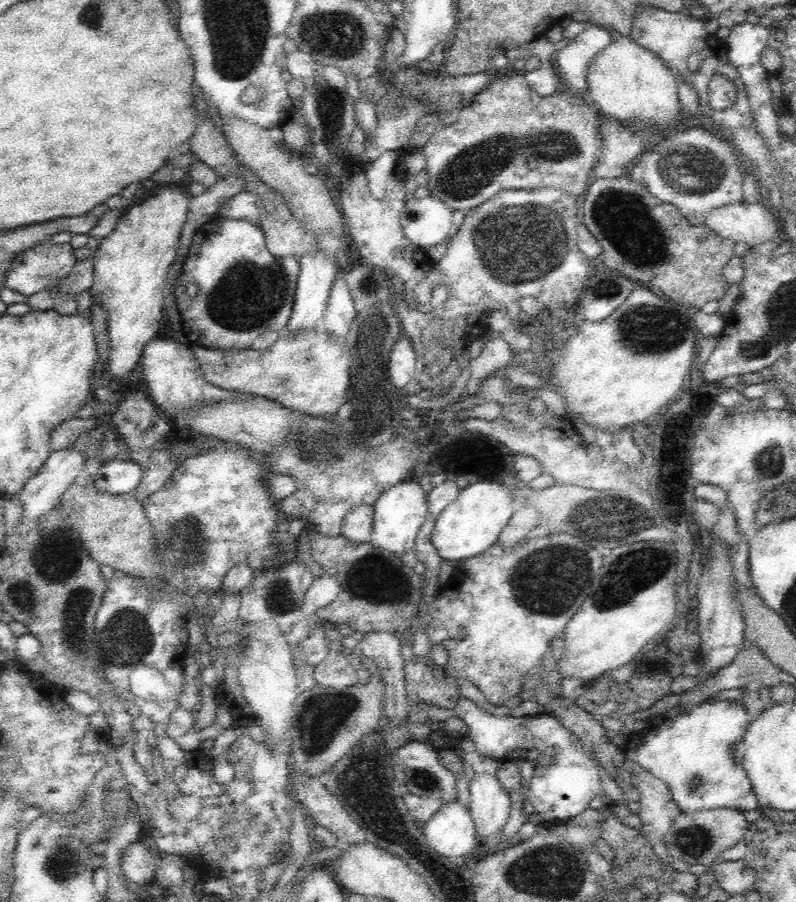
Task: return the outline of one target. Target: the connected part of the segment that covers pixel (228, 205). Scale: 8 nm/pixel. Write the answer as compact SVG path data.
M250 191L238 192L232 198L224 200L224 204L218 208L213 217L220 217L234 220L244 220L248 222L260 222L260 199L256 193Z

